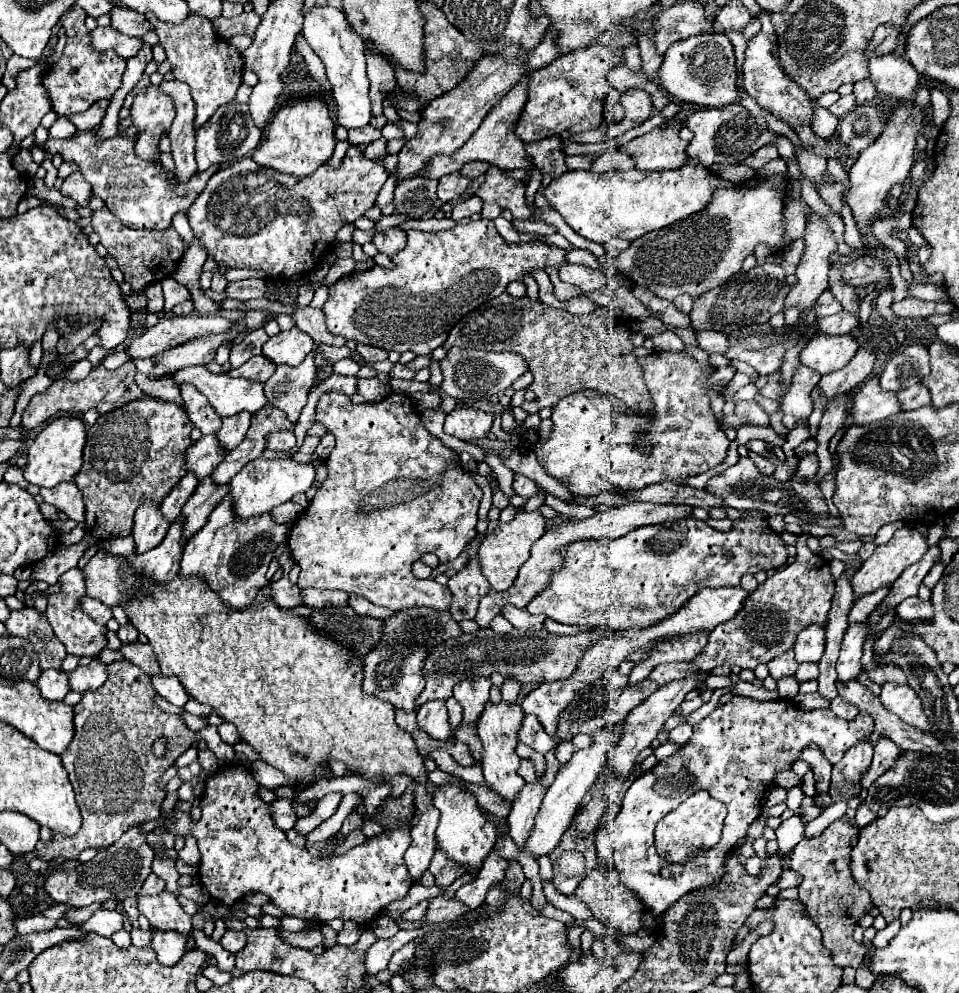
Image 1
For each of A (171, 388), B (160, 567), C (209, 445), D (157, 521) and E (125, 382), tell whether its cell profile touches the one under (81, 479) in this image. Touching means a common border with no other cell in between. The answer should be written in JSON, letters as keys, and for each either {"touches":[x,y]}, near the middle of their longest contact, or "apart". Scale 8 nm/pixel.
{"A":{"touches":[167,401]},"B":{"touches":[120,537]},"C":{"touches":[183,457]},"D":{"touches":[135,512]},"E":{"touches":[123,405]}}

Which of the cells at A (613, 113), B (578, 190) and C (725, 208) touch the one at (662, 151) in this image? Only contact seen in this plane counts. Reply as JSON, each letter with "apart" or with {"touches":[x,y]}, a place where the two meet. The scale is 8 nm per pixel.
{"A":"apart","B":{"touches":[661,170]},"C":"apart"}

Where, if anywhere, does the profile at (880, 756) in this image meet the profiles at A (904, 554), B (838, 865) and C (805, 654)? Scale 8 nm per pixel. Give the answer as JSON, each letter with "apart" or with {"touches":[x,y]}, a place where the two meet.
{"A":"apart","B":"apart","C":"apart"}

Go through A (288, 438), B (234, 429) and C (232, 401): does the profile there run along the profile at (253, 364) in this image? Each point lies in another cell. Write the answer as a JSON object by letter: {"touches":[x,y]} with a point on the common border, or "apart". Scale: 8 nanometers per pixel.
{"A":"apart","B":"apart","C":{"touches":[246,377]}}

